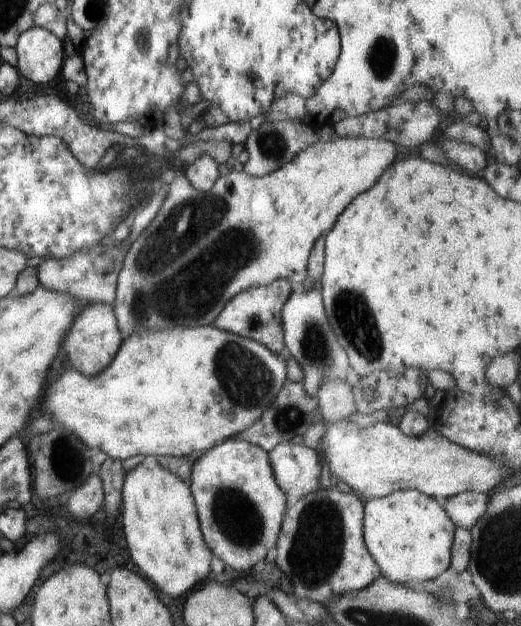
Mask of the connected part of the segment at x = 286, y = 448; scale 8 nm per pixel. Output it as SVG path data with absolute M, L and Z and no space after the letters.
M289 441L277 444L268 455L275 480L289 501L320 488L322 462L315 449Z

